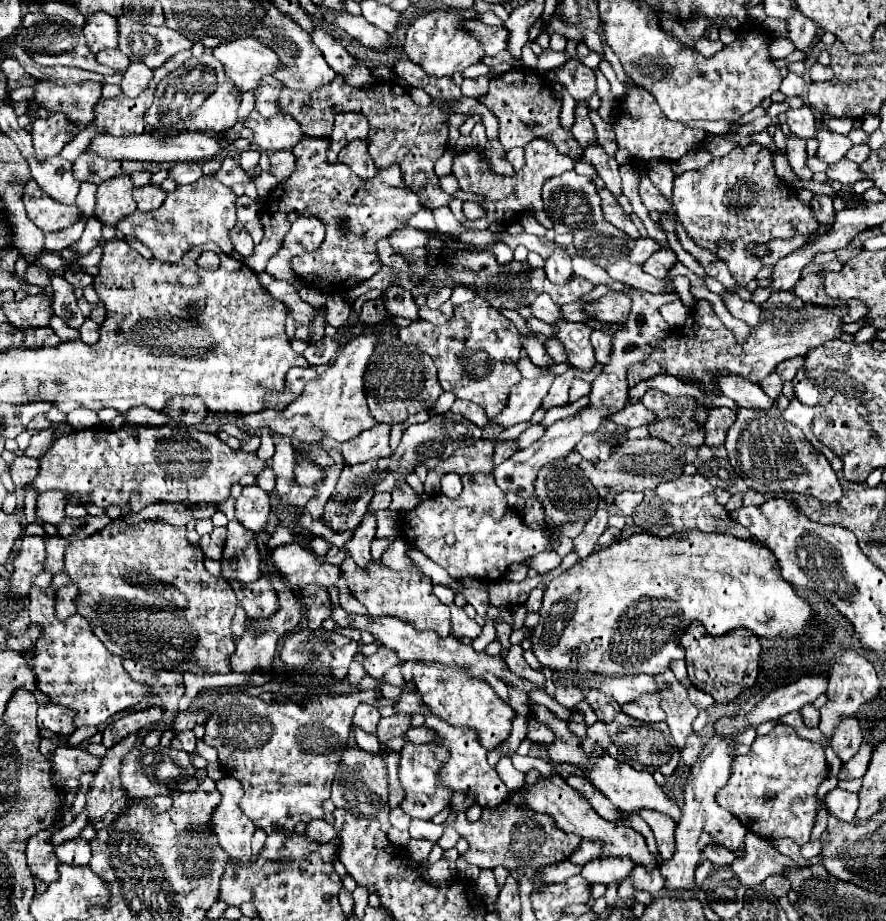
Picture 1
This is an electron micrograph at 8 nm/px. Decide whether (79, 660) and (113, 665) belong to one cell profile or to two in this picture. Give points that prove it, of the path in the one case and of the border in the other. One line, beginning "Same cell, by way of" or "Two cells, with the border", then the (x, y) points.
Same cell, by way of (113, 669)

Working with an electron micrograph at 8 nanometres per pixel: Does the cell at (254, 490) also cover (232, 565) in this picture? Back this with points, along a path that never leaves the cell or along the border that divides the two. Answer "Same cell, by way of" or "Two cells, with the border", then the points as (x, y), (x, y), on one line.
Two cells, with the border (235, 519), (241, 522), (242, 527), (245, 527), (247, 528), (247, 530), (250, 530), (250, 533), (254, 535), (254, 537), (259, 539)

